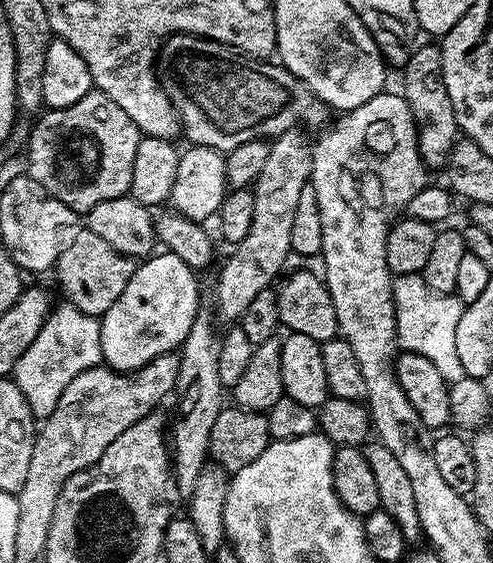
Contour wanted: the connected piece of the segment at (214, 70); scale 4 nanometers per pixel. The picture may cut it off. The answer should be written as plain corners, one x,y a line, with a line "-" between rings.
171,35
159,50
156,72
181,124
181,134
187,135
191,144
225,153
236,149
236,145
244,145
244,141
269,140
292,130
296,127
294,119
299,119
303,128
320,126
328,114
326,104
321,103
288,68
270,62
274,61
247,57
225,43
215,43
201,35

